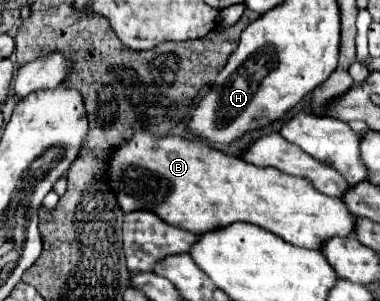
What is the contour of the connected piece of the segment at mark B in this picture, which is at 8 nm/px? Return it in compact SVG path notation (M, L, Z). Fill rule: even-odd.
M136 132L132 140L122 142L112 152L108 170L112 170L112 190L124 214L134 210L148 210L158 214L164 222L190 230L194 234L218 230L234 222L248 222L272 234L278 234L282 240L294 246L320 250L326 240L334 236L352 234L356 224L356 218L350 214L350 210L340 198L330 198L318 192L310 184L310 180L302 176L290 176L290 174L278 172L276 168L258 168L254 164L248 164L242 158L234 158L220 150L208 148L200 140L188 140L180 136L158 138L148 132Z

